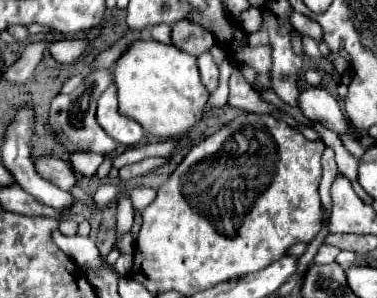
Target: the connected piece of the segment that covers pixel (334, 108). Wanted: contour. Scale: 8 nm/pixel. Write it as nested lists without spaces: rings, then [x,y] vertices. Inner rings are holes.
[[[309,89],[303,91],[299,97],[303,115],[311,121],[317,121],[325,125],[327,129],[335,131],[337,135],[353,133],[353,127],[347,123],[347,119],[341,113],[341,107],[335,97],[331,97],[325,89]]]

